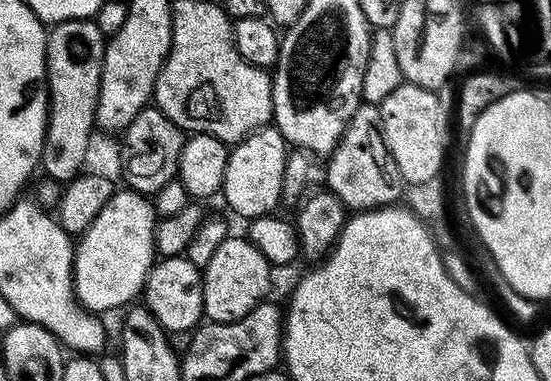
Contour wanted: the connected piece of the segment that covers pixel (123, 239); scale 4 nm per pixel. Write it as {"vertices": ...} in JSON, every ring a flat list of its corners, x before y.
{"vertices":[[127,188,117,189,106,200,106,208,98,212,98,216,79,235,74,246,74,257,72,260,72,288,77,302,89,312,100,312,96,310,116,310,127,307,133,301,132,297,139,295,144,289,144,282,148,278,148,272,154,265,156,254,156,224,158,215,153,203,145,195,136,190]]}

